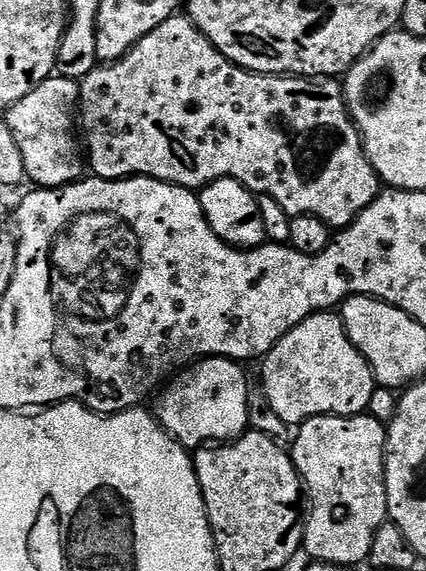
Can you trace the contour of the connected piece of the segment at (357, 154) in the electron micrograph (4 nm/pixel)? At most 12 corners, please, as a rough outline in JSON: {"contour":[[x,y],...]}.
{"contour":[[187,16],[80,82],[98,178],[233,177],[352,223],[382,193],[336,78]]}

